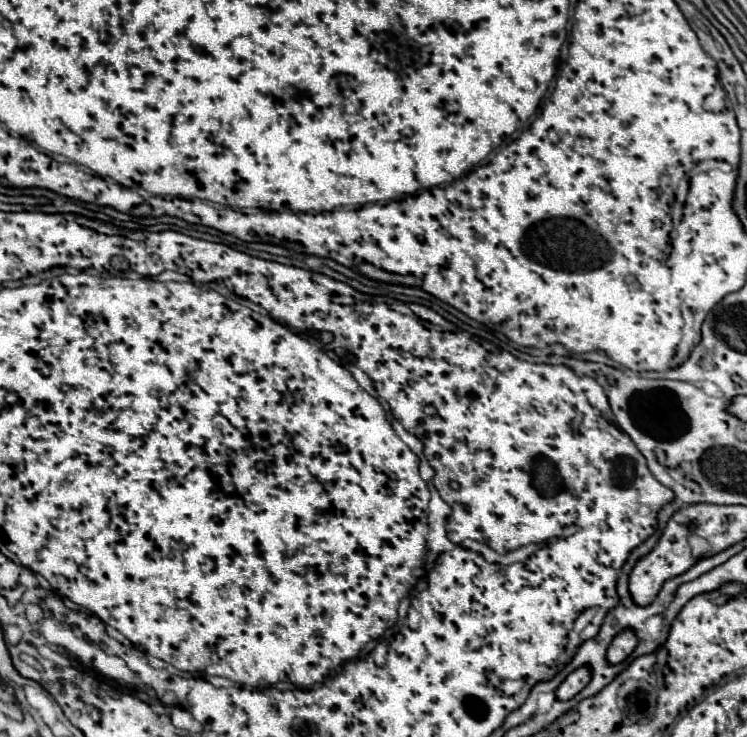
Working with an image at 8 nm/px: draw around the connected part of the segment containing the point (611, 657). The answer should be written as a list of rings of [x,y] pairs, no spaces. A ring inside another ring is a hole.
[[[621,630],[621,634],[617,634],[613,638],[613,642],[609,644],[609,650],[607,650],[607,660],[609,664],[619,664],[623,662],[637,646],[637,634],[635,630]]]

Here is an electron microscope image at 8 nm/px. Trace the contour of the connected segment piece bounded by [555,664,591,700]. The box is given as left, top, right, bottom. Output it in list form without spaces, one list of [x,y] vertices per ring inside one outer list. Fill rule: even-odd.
[[[585,664],[585,666],[581,666],[581,668],[573,670],[573,672],[563,680],[563,684],[557,688],[555,696],[557,696],[559,700],[569,700],[569,698],[573,698],[577,692],[581,692],[581,690],[589,684],[589,680],[591,680],[591,668]]]

